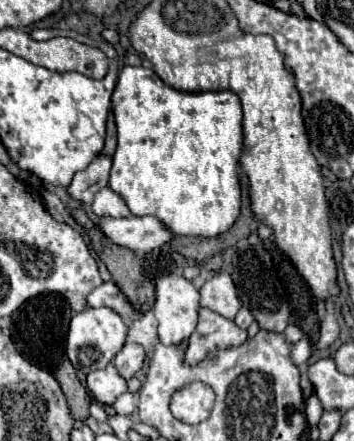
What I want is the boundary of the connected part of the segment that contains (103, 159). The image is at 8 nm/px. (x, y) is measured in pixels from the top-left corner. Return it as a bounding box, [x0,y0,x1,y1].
[69,153,113,205]

